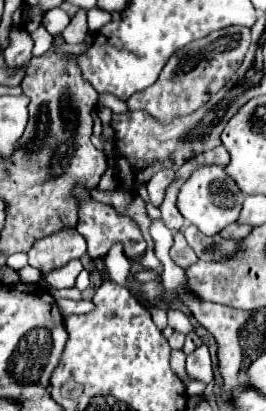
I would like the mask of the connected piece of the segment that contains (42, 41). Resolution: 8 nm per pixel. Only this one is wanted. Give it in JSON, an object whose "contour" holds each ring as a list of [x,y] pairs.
{"contour":[[[42,24],[31,33],[31,36],[34,42],[36,42],[36,46],[34,46],[32,50],[33,56],[40,56],[40,54],[44,54],[44,52],[50,48],[50,44],[52,44],[52,36],[50,36],[50,32],[48,32]]]}

